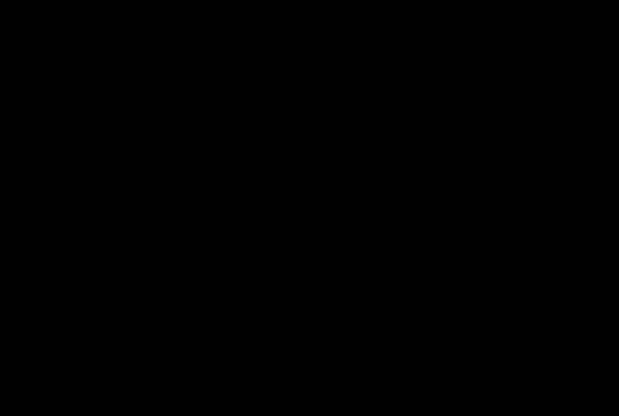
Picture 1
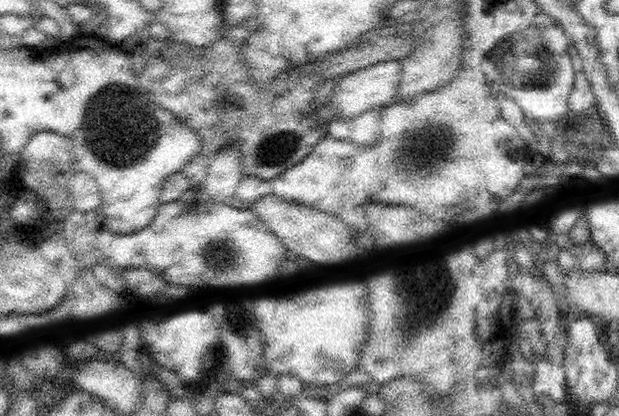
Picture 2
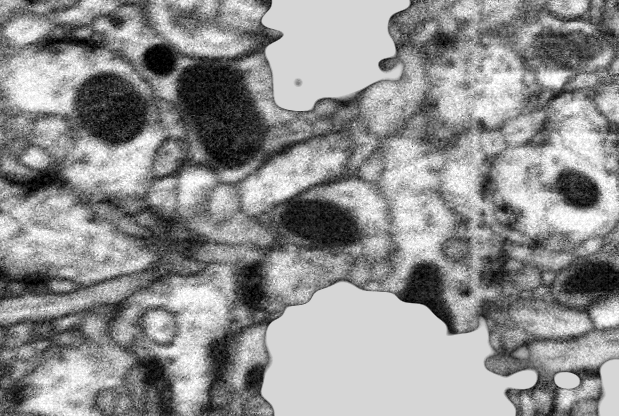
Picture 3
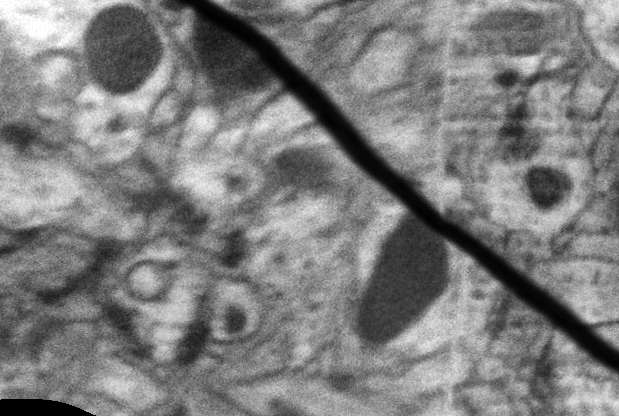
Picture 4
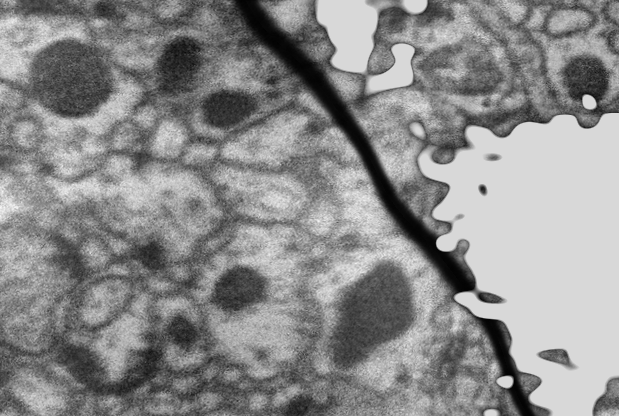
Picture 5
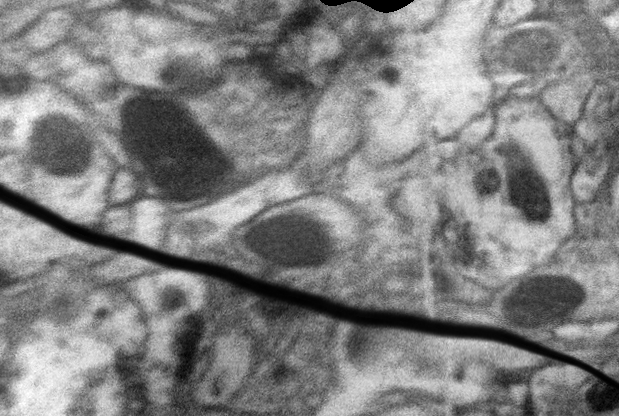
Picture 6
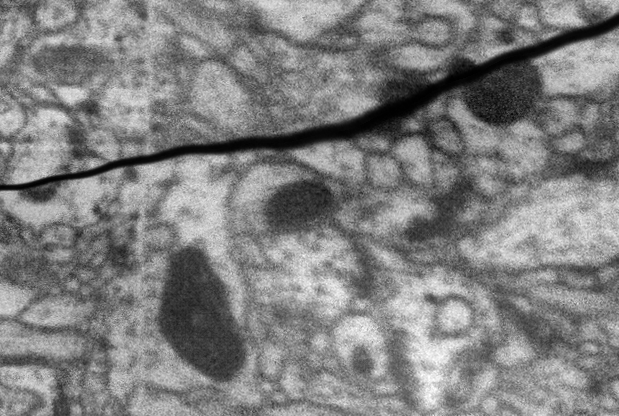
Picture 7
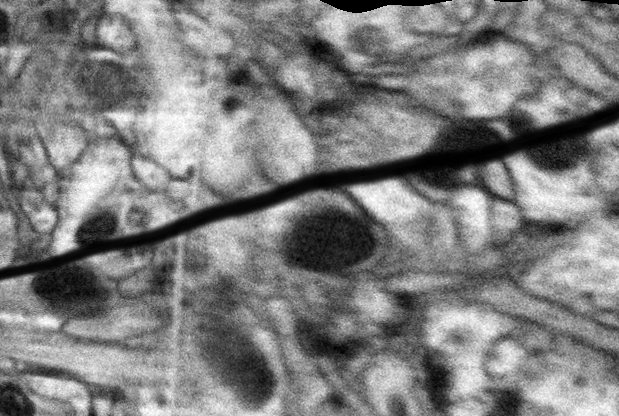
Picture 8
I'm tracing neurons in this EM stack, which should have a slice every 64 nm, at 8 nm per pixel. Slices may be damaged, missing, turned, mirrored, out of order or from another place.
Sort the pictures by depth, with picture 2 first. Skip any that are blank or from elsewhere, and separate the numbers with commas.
2, 5, 4, 7, 3, 8, 6

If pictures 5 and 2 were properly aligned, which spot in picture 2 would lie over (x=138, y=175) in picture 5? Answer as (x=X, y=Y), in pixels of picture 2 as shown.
(x=190, y=222)

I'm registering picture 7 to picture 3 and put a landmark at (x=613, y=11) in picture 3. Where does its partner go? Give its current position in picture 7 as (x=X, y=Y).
(x=9, y=26)

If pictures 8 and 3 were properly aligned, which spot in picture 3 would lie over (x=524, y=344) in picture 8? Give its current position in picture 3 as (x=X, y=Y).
(x=140, y=314)

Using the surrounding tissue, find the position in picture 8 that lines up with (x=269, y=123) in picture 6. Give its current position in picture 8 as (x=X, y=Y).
(x=357, y=145)

